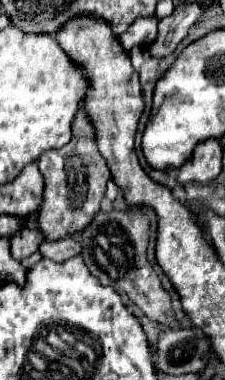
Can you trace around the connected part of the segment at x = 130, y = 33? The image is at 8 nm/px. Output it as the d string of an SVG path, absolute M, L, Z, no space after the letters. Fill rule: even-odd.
M145 17L145 19L137 19L123 35L119 35L119 41L129 51L131 47L145 45L155 37L157 37L157 17Z

